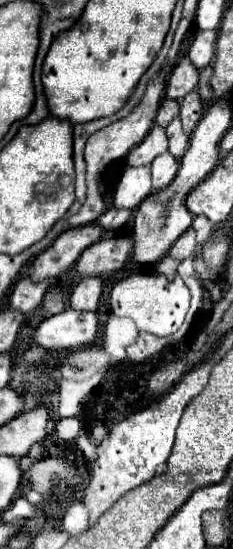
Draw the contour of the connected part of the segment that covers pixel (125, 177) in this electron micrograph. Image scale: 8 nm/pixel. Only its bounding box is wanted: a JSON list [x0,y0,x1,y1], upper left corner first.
[114,167,152,209]

